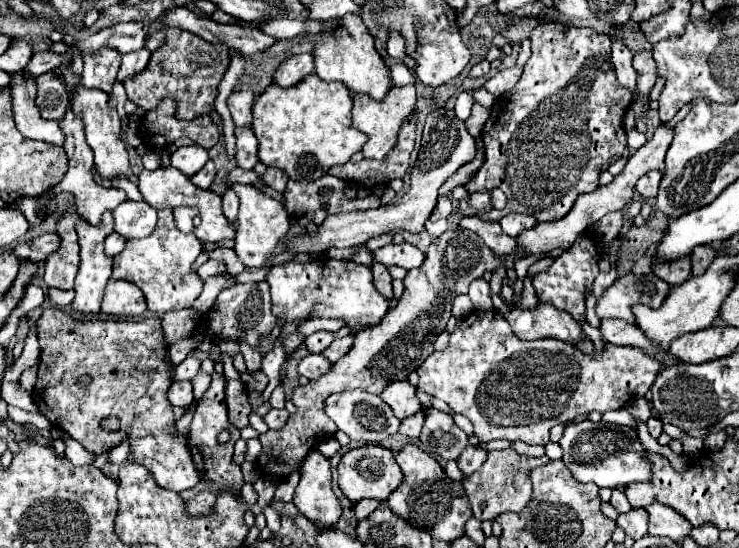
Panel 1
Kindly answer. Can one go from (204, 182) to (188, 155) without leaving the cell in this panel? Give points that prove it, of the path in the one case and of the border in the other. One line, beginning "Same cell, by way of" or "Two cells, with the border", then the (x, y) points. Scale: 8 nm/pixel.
Two cells, with the border (191, 179), (210, 159)

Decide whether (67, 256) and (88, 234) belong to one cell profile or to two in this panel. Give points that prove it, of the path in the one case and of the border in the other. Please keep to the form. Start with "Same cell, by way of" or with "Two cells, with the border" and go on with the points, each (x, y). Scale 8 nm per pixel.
Two cells, with the border (74, 289), (74, 281), (80, 264), (80, 246), (78, 243), (78, 234), (75, 230), (75, 224), (80, 217)

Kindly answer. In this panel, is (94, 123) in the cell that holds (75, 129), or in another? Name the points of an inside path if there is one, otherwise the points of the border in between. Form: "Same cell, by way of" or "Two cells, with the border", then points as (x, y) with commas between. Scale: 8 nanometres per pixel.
Two cells, with the border (71, 104), (74, 111), (79, 116), (82, 116), (84, 120), (86, 141), (94, 154), (93, 170)

